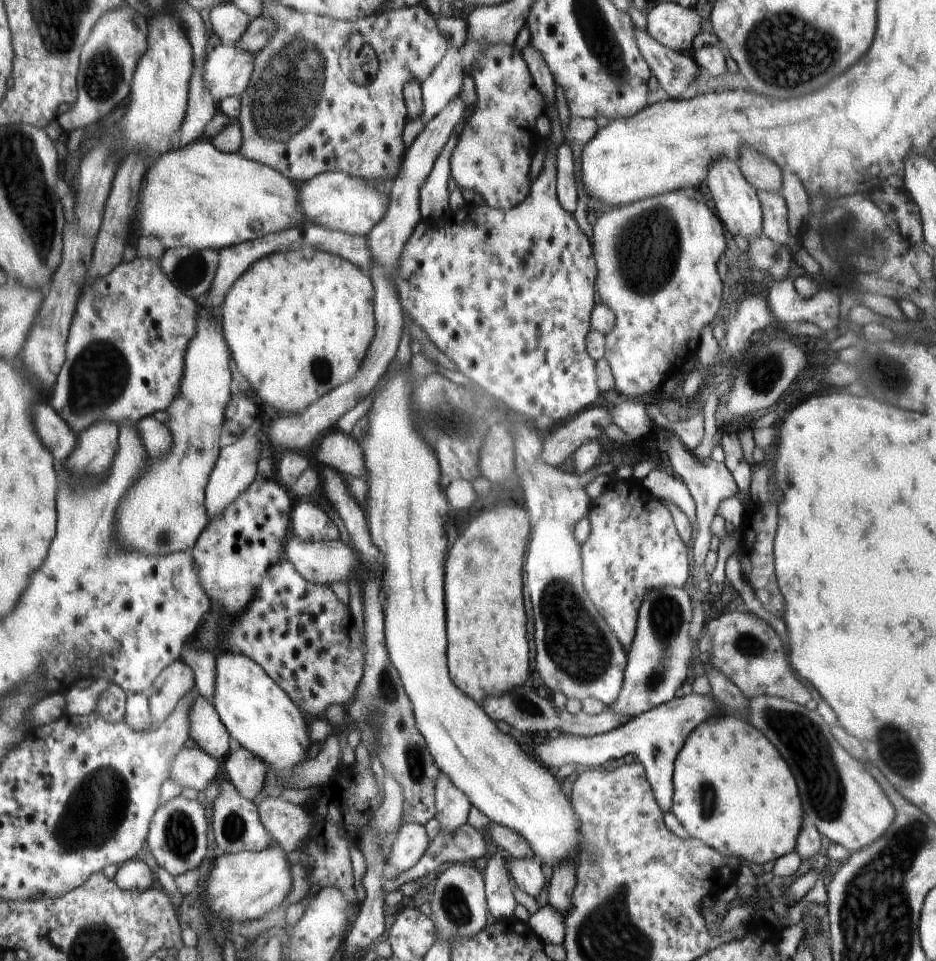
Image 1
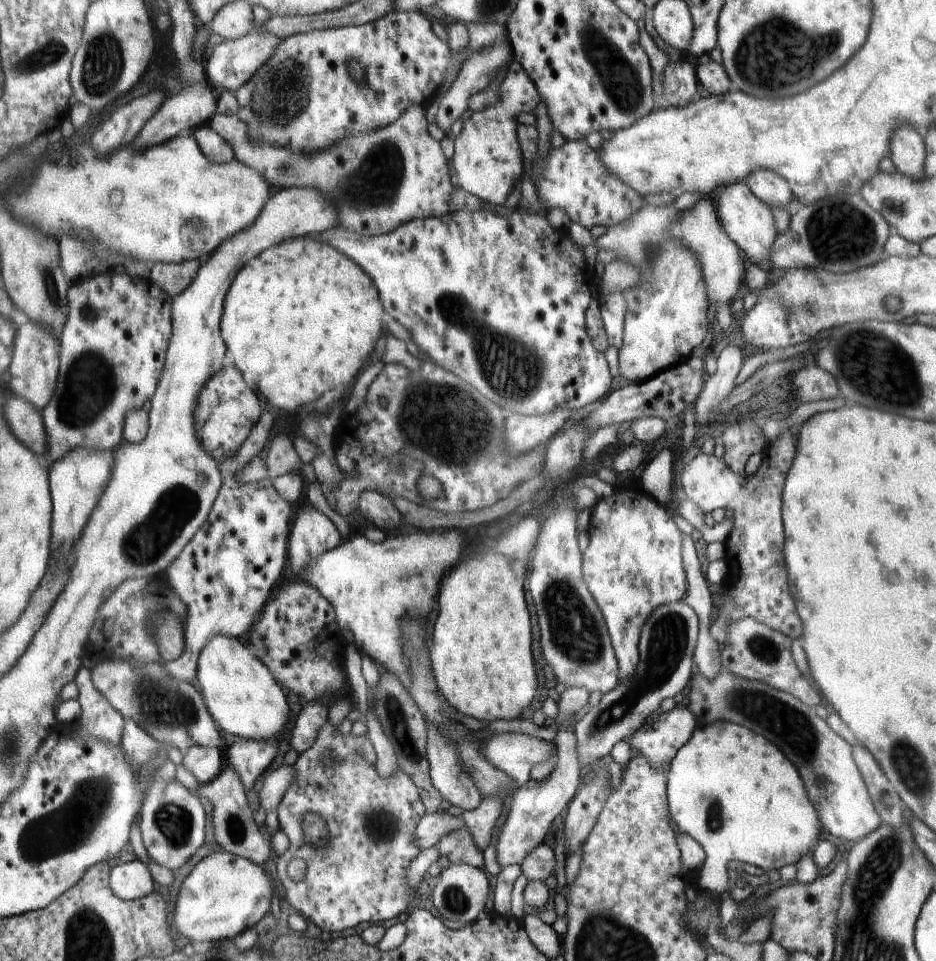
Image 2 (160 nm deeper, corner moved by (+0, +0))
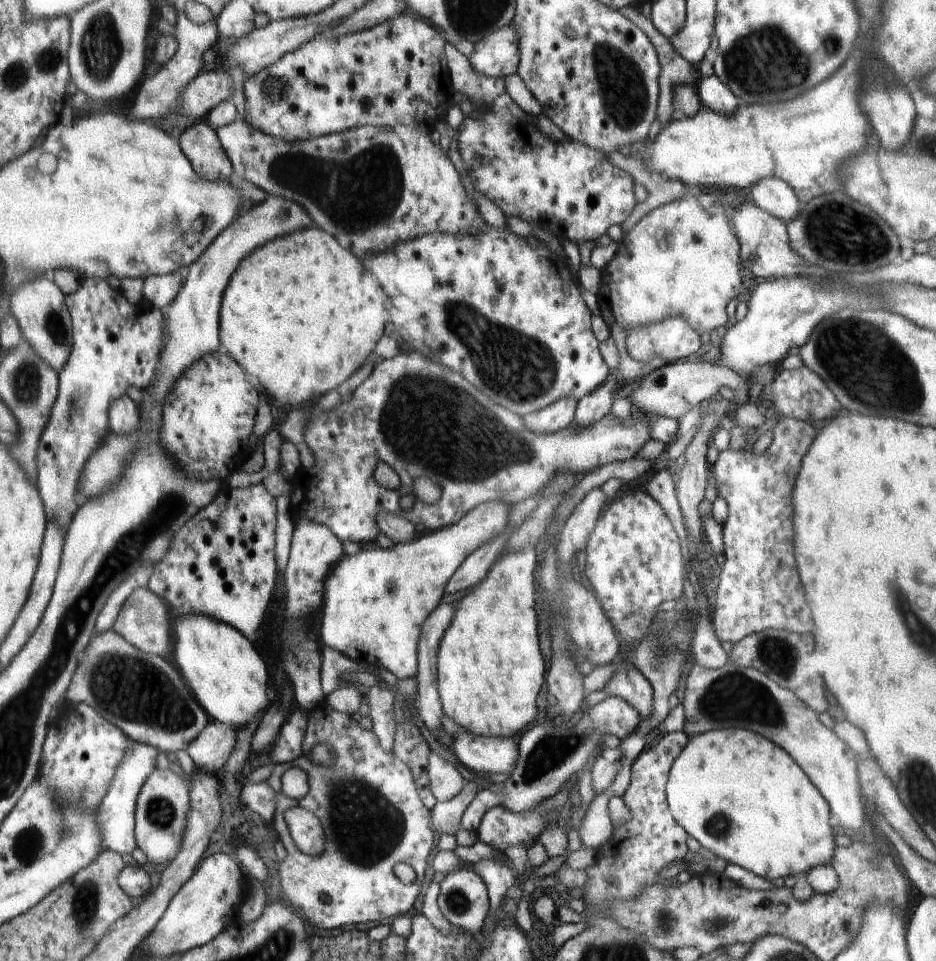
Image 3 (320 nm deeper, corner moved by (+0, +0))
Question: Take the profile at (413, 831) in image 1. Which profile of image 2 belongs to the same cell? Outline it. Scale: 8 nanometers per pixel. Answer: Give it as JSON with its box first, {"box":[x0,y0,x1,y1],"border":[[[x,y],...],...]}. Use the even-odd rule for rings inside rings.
{"box":[415,807,464,849],"border":[[[445,807],[445,811],[426,812],[415,830],[415,843],[422,849],[437,845],[442,837],[464,827],[460,811]]]}

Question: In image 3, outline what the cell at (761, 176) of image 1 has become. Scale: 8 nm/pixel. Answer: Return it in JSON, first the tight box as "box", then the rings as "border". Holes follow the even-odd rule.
{"box":[751,178,802,224],"border":[[[764,178],[751,188],[755,206],[780,218],[785,224],[796,219],[801,212],[802,205],[794,190],[778,178]]]}

